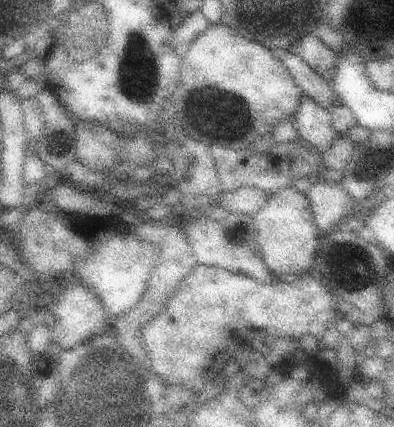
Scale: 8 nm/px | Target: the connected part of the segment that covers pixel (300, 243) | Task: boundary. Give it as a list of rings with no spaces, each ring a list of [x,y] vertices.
[[[287,185],[275,195],[269,195],[265,205],[253,215],[253,223],[257,229],[261,257],[279,283],[293,283],[297,275],[305,275],[305,271],[309,271],[315,259],[315,249],[319,245],[319,229],[313,221],[311,203],[305,193]]]

